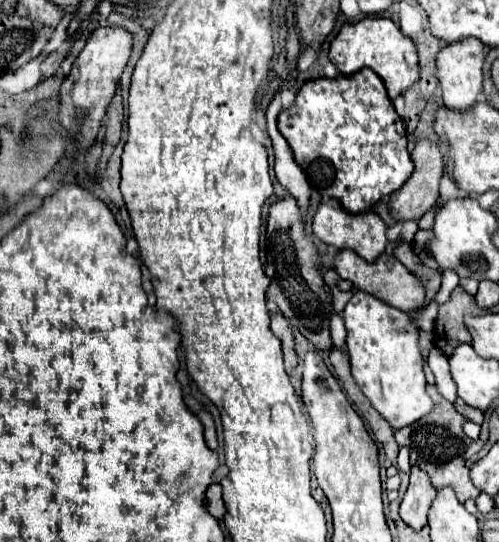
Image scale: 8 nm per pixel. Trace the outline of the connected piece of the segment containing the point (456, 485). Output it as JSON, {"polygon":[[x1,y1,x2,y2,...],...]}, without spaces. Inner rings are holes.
{"polygon":[[428,385,428,393,436,393,432,395,432,401,434,401,434,409,432,413,428,413,426,417,414,421,412,425,400,429,400,431,394,431,396,435,396,441,398,445,406,445,410,447,410,463,412,465,418,465,420,469,428,471,430,475,430,481,436,485,436,489,444,487,444,485,450,485,454,491,456,491,456,497,458,501,466,501,466,499,476,499,480,495,480,491,472,485,470,481,470,465,472,461,464,459,464,451,466,447,472,443,464,431,462,431,462,423,464,423,464,415,460,415,454,405,450,401,446,401,438,391,436,391,436,385],[428,441,426,449,422,449,422,443]]}

